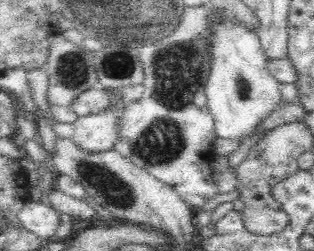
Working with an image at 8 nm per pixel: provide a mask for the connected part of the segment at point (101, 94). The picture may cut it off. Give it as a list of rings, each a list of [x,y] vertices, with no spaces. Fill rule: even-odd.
[[[96,86],[82,92],[70,108],[79,117],[99,115],[110,111],[120,112],[125,104],[122,99],[120,89]]]

